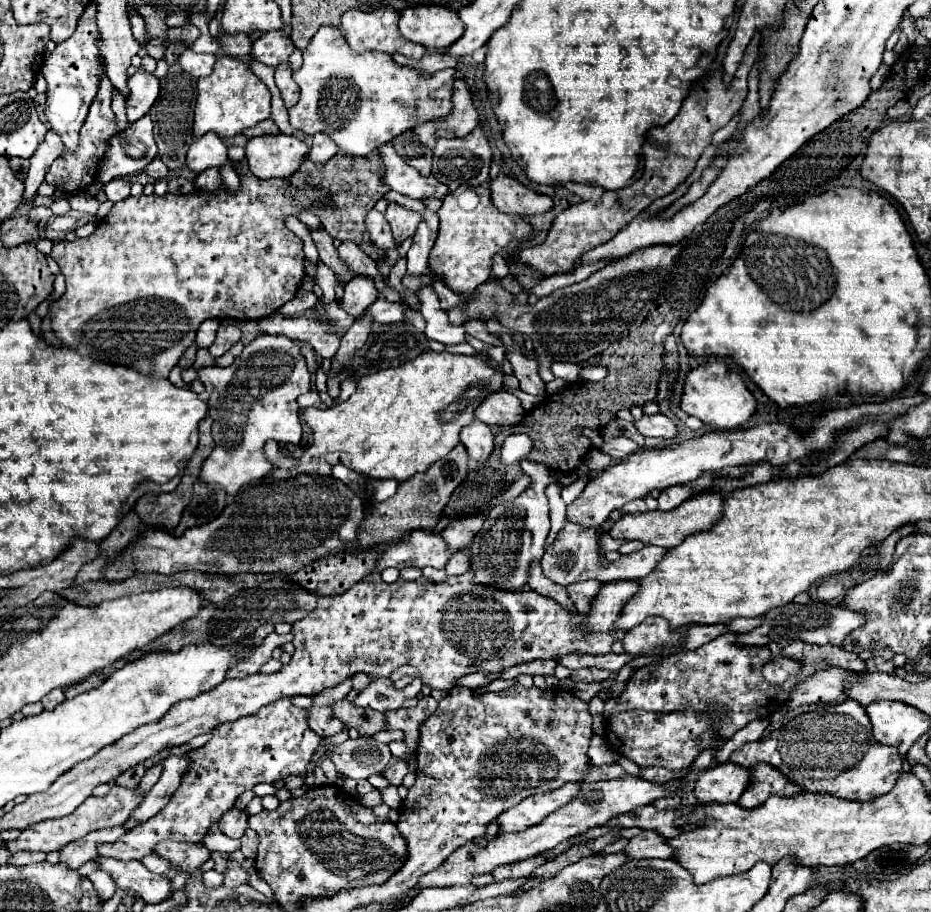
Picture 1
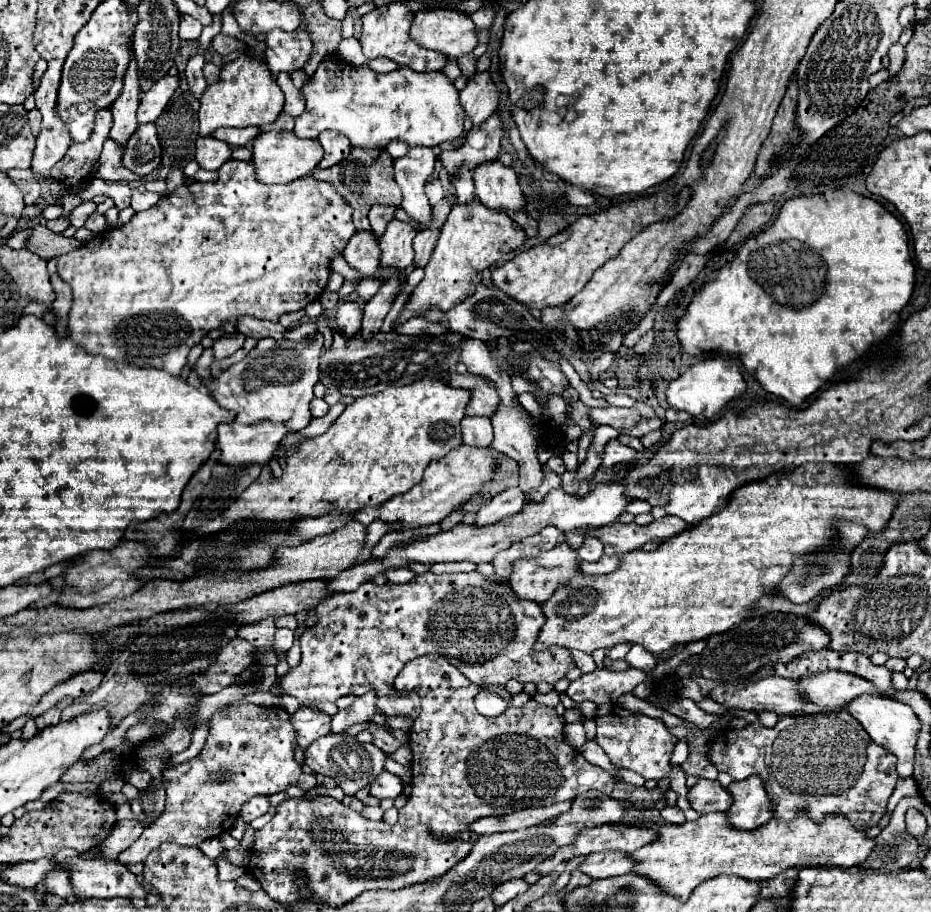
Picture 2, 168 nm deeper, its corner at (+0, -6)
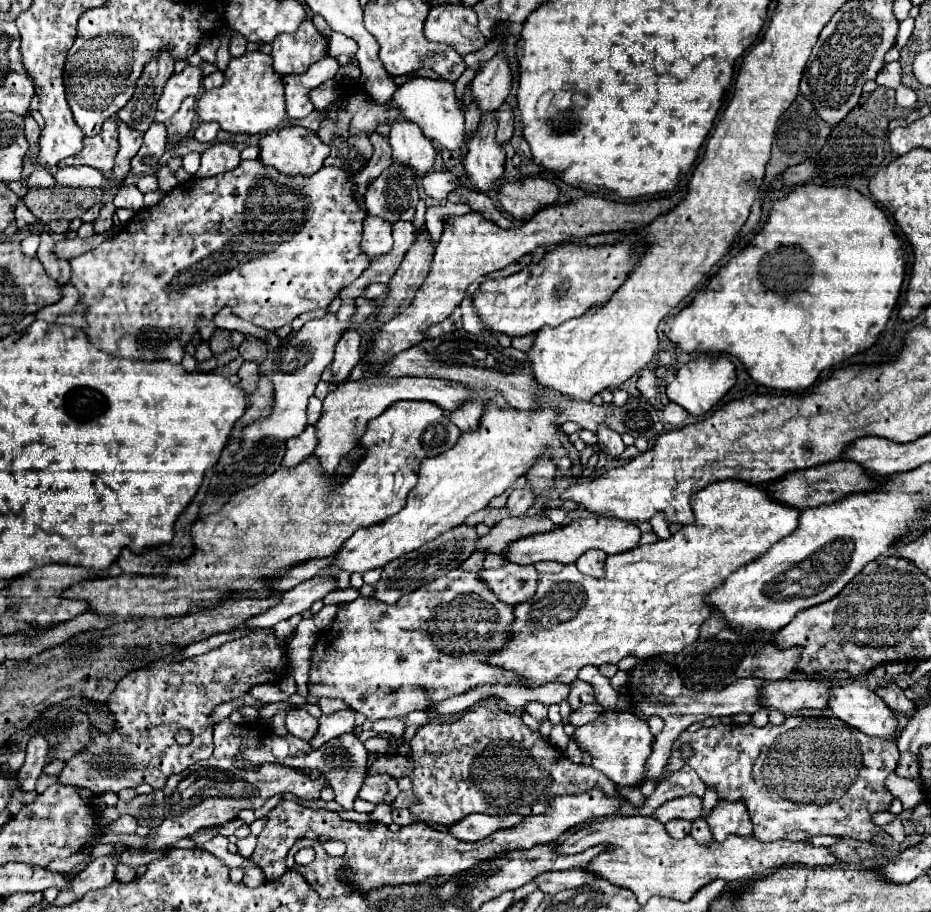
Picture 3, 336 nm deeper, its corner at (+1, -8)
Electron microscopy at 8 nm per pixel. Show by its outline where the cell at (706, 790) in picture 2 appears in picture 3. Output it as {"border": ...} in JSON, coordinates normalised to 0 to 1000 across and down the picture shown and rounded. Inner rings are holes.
{"border":[[[739,872],[739,874],[728,874],[728,876],[722,876],[718,880],[713,880],[711,885],[707,885],[702,889],[700,896],[705,896],[709,902],[718,902],[722,898],[748,898],[752,896],[754,891],[754,876],[745,874],[745,872]]]}

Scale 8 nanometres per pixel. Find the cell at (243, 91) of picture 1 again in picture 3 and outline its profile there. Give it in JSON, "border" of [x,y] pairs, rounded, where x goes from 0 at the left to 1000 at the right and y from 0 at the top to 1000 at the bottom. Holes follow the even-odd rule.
{"border":[[[273,56],[262,63],[247,65],[241,84],[243,89],[236,98],[226,98],[213,109],[211,122],[217,133],[232,133],[236,141],[262,148],[288,146],[307,133],[303,84],[292,76],[292,60]]]}

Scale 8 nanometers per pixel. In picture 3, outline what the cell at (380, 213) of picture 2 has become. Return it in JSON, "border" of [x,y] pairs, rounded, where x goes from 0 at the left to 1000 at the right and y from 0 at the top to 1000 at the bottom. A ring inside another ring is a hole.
{"border":[[[425,177],[391,212],[395,236],[410,238],[419,245],[445,242],[449,218],[449,198],[443,194],[443,185],[425,181]]]}

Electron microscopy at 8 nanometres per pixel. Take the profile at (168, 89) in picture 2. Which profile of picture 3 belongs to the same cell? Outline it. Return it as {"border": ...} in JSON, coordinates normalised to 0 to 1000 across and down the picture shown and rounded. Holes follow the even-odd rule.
{"border":[[[200,71],[193,80],[187,80],[180,87],[180,91],[176,93],[176,102],[170,111],[165,133],[178,135],[180,130],[185,130],[185,126],[193,120],[193,115],[200,106],[211,106],[215,102],[217,86],[218,81],[215,80],[215,73],[206,73],[206,71]]]}

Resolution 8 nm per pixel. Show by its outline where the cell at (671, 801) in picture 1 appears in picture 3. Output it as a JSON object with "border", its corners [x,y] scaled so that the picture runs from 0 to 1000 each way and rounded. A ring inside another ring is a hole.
{"border":[[[724,898],[724,900],[718,900],[715,902],[715,911],[720,913],[720,918],[724,920],[733,920],[741,913],[743,909],[743,900],[735,900],[735,898]]]}

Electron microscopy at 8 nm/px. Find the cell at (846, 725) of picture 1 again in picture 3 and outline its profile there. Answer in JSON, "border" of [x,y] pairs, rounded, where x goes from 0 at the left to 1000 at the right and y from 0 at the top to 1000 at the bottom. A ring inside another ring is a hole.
{"border":[[[846,786],[840,795],[786,795],[776,793],[771,797],[754,797],[748,804],[735,802],[726,813],[726,821],[718,832],[715,845],[726,848],[733,839],[741,839],[758,863],[771,870],[773,878],[799,878],[808,900],[808,918],[814,922],[857,922],[859,916],[900,916],[917,918],[924,922],[934,922],[945,907],[934,900],[939,891],[954,889],[958,872],[950,865],[950,854],[960,848],[965,839],[962,813],[945,813],[943,808],[932,808],[922,799],[900,791],[898,786]],[[741,815],[745,828],[741,834],[733,834],[728,819]]]}

